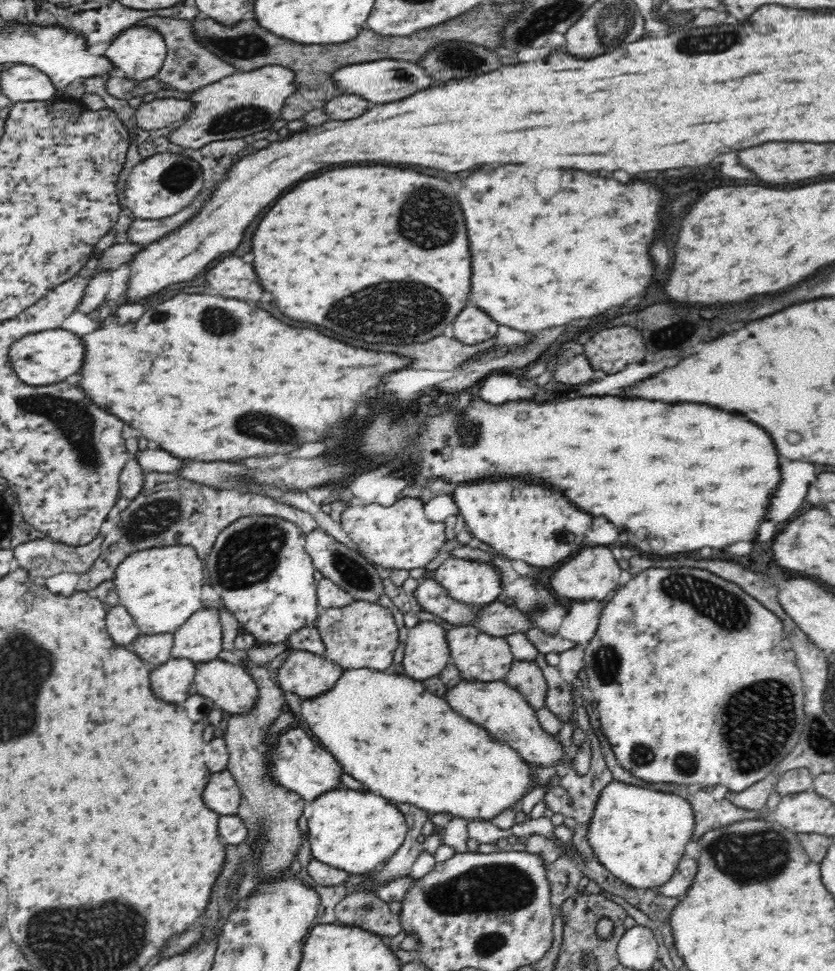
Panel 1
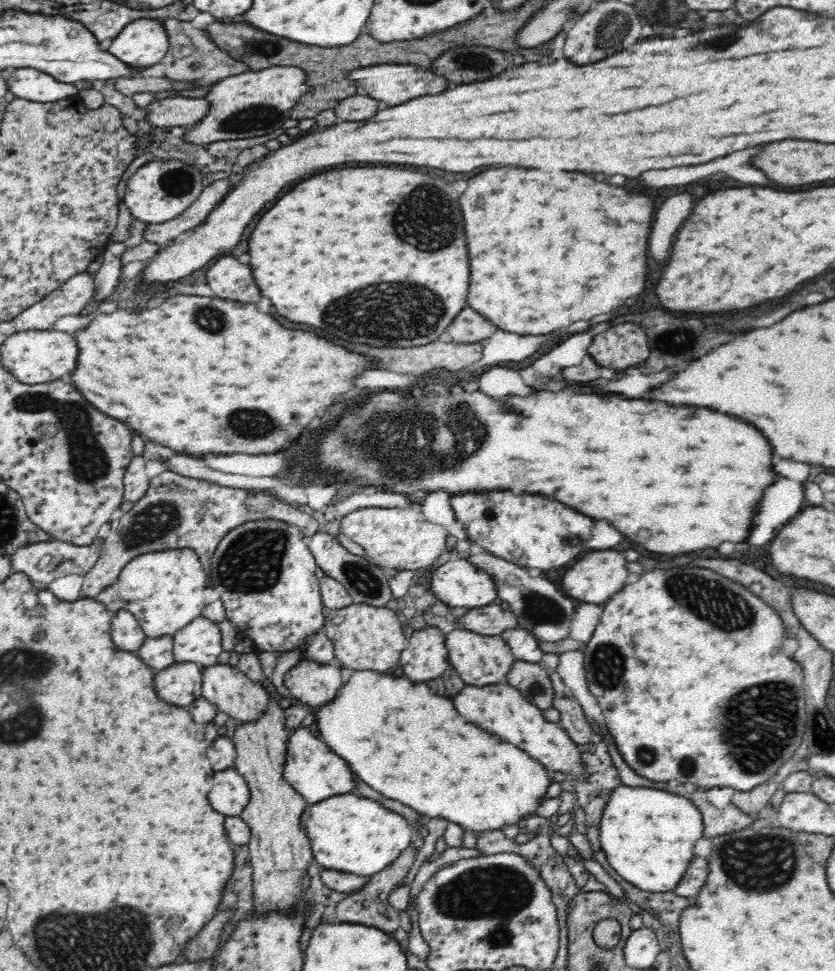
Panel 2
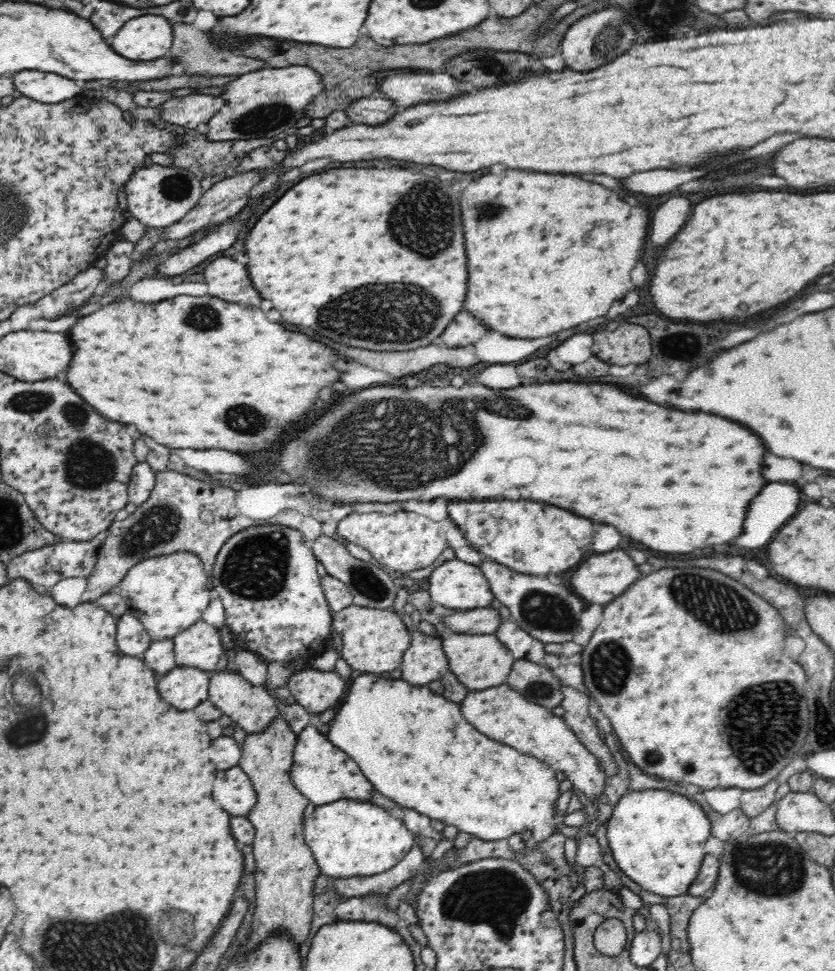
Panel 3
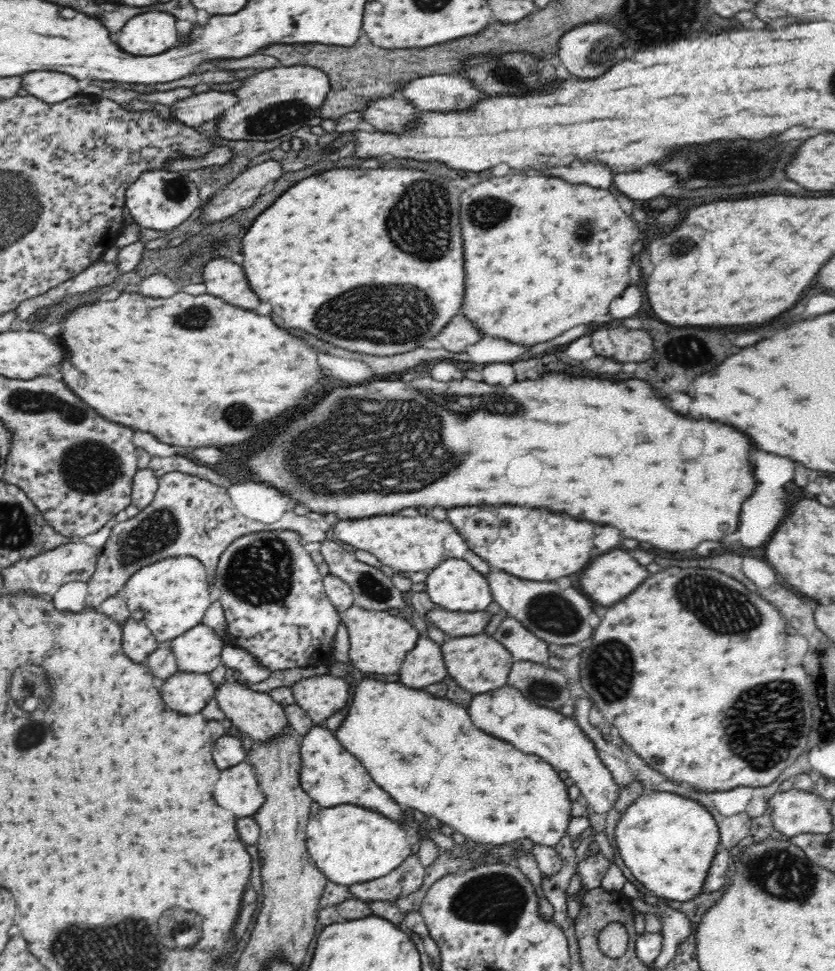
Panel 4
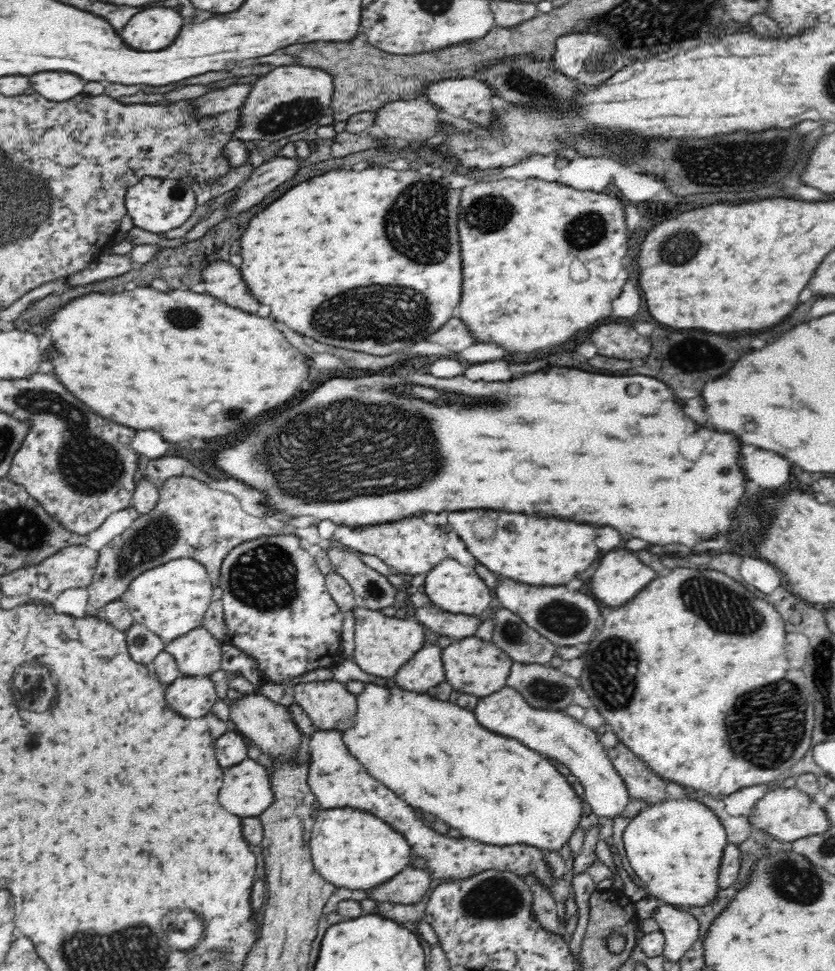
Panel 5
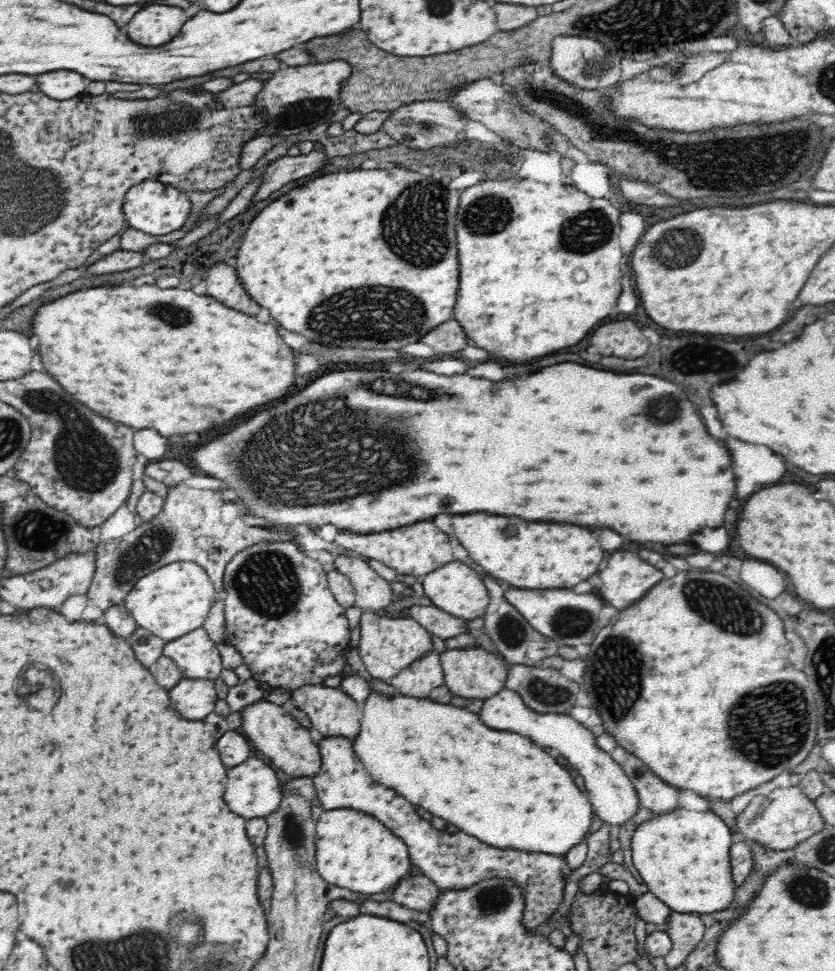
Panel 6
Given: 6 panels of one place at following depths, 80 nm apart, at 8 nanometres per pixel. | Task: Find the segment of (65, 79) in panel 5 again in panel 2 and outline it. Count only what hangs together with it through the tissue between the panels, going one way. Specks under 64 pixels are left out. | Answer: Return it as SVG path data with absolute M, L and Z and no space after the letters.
M14 68L2 75L5 76L6 87L14 95L14 98L38 103L52 103L78 94L78 89L74 87L73 83L60 84L60 81L56 81L54 77L45 72L36 72L34 68Z

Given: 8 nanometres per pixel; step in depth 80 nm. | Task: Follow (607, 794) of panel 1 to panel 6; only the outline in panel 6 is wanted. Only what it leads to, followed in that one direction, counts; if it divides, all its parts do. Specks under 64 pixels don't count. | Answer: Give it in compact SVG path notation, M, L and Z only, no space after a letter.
M676 806L674 810L670 812L660 812L660 814L653 813L650 818L646 818L644 822L636 824L632 834L630 834L630 849L632 849L632 861L634 867L636 867L637 874L639 879L643 880L650 891L654 896L657 896L660 900L664 901L664 904L667 904L671 910L676 912L684 913L702 913L706 914L710 912L716 912L716 910L724 910L728 908L728 904L732 904L732 896L734 896L734 881L732 881L732 873L730 873L730 856L728 854L730 846L732 844L732 834L730 834L730 829L728 825L712 810L704 811L694 811L688 810L682 806Z

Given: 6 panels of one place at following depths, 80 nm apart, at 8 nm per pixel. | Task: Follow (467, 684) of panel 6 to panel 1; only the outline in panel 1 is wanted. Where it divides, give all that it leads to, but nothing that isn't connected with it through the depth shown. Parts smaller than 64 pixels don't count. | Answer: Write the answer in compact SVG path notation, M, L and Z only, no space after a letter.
M476 626L454 627L446 633L451 661L459 668L461 678L488 682L503 680L515 661L507 639L482 632Z

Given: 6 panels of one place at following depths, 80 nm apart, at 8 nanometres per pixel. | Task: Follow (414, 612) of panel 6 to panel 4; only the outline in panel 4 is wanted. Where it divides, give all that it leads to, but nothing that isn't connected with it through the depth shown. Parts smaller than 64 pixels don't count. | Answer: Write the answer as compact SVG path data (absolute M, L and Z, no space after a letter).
M447 609L430 610L426 614L429 624L438 627L447 637L474 636L484 633L492 615L486 611L451 612Z

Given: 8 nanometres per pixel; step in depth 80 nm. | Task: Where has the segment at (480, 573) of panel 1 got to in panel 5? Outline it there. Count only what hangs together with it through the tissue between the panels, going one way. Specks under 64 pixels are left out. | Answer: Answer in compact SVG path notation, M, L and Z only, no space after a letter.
M445 558L426 574L424 588L432 603L453 614L480 615L494 603L490 588L482 581L473 566L462 564L459 560Z

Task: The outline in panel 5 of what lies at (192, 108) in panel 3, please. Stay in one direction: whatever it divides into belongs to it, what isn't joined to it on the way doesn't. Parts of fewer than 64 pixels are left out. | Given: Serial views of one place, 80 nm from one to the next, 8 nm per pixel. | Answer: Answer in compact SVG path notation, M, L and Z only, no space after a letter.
M229 85L225 88L210 90L203 95L190 101L195 112L195 120L214 117L234 109L240 109L246 101L246 94L250 92L250 85Z

